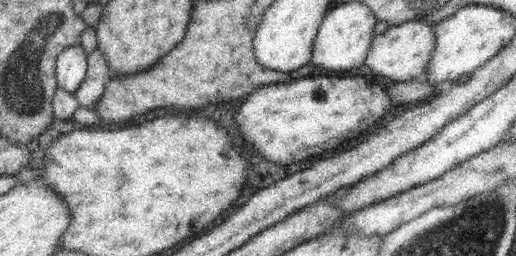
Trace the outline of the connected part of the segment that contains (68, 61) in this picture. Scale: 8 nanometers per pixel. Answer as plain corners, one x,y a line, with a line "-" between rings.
81,44
65,49
57,60
57,75
60,87
75,93
88,76
89,54

